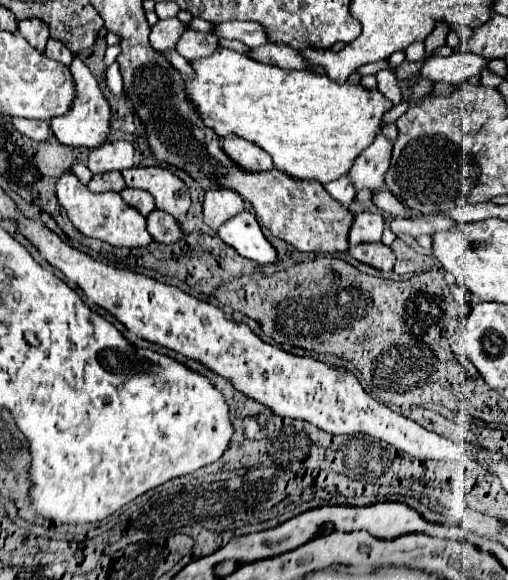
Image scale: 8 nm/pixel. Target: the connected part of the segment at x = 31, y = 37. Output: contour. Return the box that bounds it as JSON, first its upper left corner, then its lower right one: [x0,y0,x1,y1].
[19,18,49,50]

